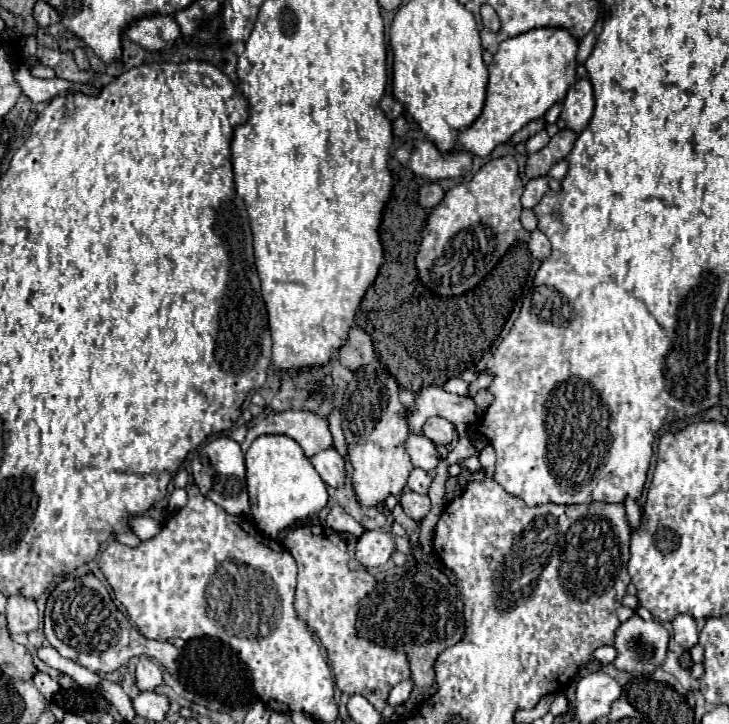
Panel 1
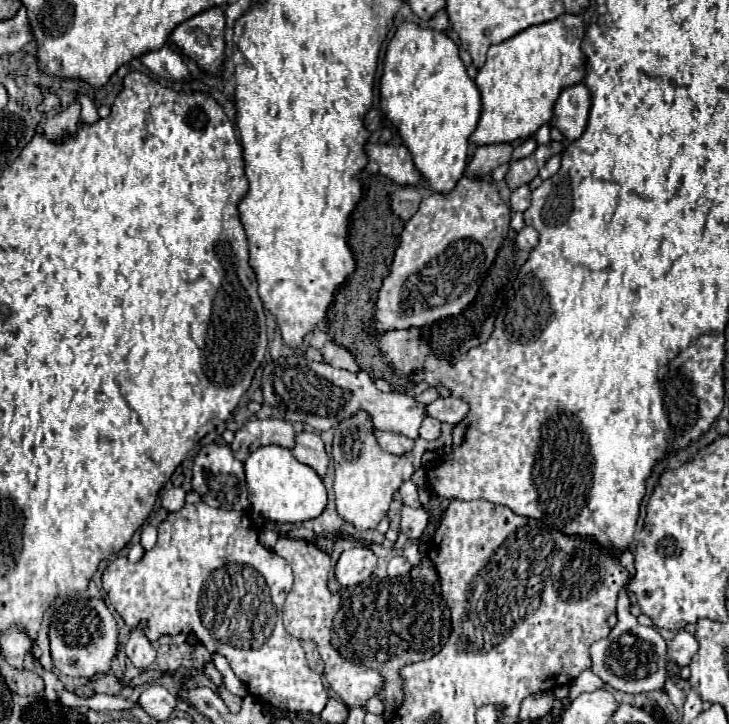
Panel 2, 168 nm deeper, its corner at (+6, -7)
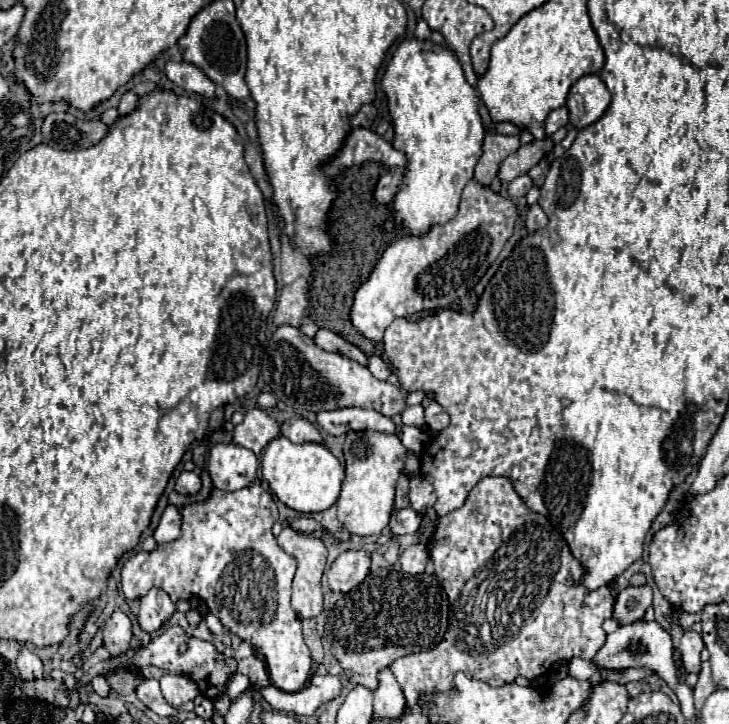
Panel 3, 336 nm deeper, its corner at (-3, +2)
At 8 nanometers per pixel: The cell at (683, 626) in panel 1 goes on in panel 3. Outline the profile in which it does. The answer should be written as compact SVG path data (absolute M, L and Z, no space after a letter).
M687 630L681 638L679 644L681 656L683 656L683 666L687 672L699 672L701 670L701 650L703 650L703 640L697 632Z

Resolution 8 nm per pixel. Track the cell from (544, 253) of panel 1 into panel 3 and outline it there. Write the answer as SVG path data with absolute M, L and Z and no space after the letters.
M535 204L535 206L529 208L527 218L525 218L525 226L527 226L527 230L529 230L531 234L537 232L539 228L545 228L545 226L547 226L547 216L545 216L545 212L541 210L539 204Z

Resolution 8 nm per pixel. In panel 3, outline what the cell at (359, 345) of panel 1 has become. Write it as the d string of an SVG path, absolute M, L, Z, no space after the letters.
M321 328L321 330L317 332L317 336L315 336L315 344L317 344L319 348L327 350L327 352L339 352L339 354L343 354L343 356L359 362L359 364L367 364L367 356L365 356L357 346L349 344L347 340L343 340L339 334L335 334L335 332L331 332L331 330Z

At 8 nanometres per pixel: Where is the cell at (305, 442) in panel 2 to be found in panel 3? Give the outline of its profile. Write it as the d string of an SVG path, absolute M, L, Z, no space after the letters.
M303 418L285 420L281 424L281 430L283 430L283 436L289 438L291 442L297 442L297 444L303 444L303 442L323 444L323 438L321 438L321 432L317 430L317 426L307 422L307 420L303 420Z

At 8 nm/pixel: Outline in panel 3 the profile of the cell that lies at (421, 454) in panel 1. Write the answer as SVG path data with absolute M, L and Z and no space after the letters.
M341 408L333 412L317 414L317 422L329 434L345 434L347 430L377 430L383 434L395 434L397 426L391 418L365 408Z

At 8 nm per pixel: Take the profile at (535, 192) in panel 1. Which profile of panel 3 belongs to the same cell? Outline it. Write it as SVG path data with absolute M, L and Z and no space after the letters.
M523 174L523 176L515 178L513 182L509 182L509 194L511 194L513 198L519 198L519 196L525 196L525 194L527 194L527 192L531 190L531 186L533 186L531 178L529 178L527 174Z

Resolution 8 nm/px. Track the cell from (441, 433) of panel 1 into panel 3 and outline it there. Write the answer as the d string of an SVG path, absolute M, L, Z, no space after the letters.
M433 402L433 404L429 404L425 408L425 420L427 420L429 428L439 430L439 432L449 426L449 416L447 416L447 412L437 402Z

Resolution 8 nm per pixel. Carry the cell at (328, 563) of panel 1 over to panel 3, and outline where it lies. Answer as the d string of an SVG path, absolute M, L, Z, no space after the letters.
M283 528L283 532L277 536L279 546L297 558L297 572L293 578L293 600L291 608L299 618L317 618L323 612L323 586L321 586L321 576L327 564L327 548L323 540L317 540L313 536L297 534L293 528Z

